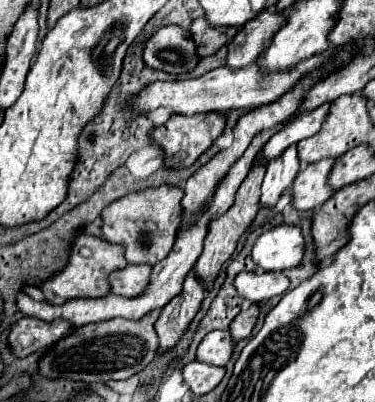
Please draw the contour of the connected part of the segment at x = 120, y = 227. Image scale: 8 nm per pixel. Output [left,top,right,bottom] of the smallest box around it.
[101,185,183,265]

